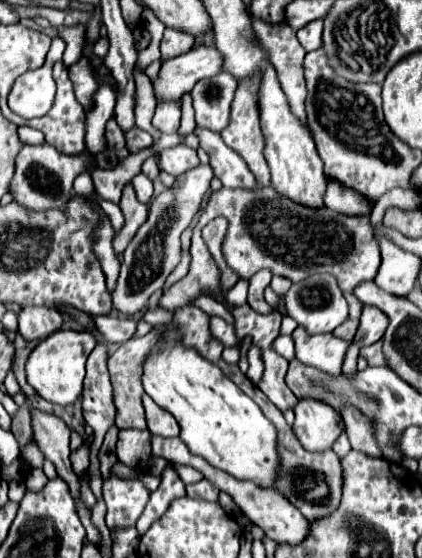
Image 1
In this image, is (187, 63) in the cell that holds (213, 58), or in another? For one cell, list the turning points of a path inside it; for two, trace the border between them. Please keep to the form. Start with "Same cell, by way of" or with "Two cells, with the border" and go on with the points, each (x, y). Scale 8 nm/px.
Same cell, by way of (200, 63)

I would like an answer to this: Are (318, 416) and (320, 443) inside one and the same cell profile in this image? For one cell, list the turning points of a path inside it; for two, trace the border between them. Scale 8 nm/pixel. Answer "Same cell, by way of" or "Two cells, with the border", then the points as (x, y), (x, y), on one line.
Same cell, by way of (315, 430)

